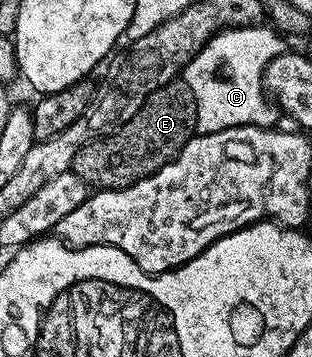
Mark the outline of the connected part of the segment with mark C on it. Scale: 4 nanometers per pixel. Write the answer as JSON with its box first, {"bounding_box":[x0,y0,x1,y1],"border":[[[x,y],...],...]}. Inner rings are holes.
{"bounding_box":[184,23,288,133],"border":[[[251,23],[241,27],[231,27],[221,30],[210,38],[210,42],[198,52],[197,57],[191,57],[190,64],[184,70],[184,80],[192,89],[198,108],[198,133],[215,133],[228,127],[255,125],[268,129],[278,124],[279,110],[272,104],[262,80],[266,74],[268,63],[277,53],[287,52],[288,45],[269,24]]]}

